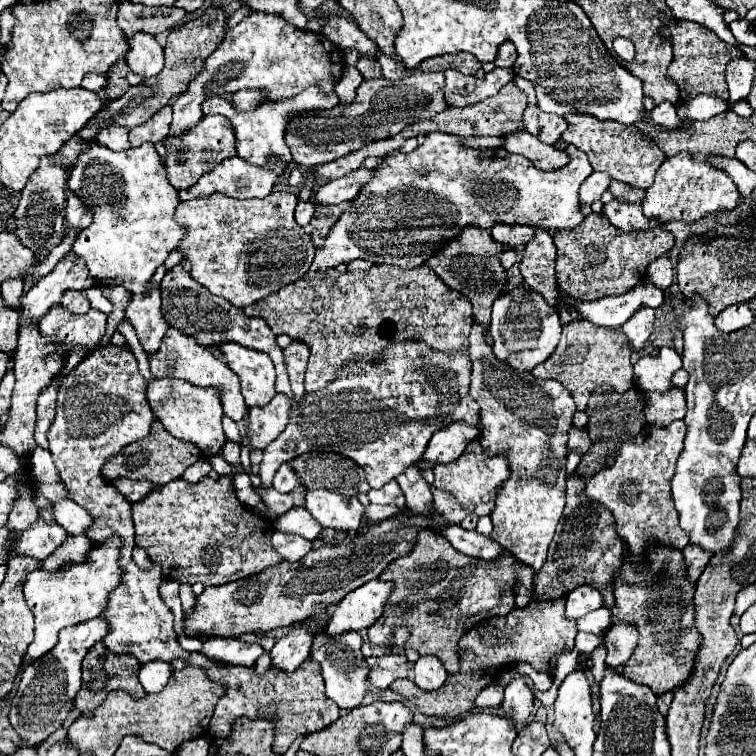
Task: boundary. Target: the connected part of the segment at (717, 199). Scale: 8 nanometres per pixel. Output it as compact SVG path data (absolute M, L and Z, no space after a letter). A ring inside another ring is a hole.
M678 153L674 157L666 157L660 165L652 187L646 189L642 209L648 219L656 219L660 225L672 221L692 223L718 209L734 209L738 197L740 193L736 185L724 171L718 171L708 163L698 163L688 153Z

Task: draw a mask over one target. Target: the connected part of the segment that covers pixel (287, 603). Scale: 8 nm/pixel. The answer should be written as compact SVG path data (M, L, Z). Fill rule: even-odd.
M406 511L406 515L400 513L398 517L366 527L360 537L350 543L324 545L320 549L312 549L296 563L282 561L276 567L264 569L264 573L232 581L228 585L206 587L200 595L196 595L196 609L184 617L184 633L240 637L244 633L268 633L276 627L300 623L312 615L314 605L324 603L328 607L338 603L344 593L376 579L388 561L410 553L416 529L422 527L426 527L422 517Z

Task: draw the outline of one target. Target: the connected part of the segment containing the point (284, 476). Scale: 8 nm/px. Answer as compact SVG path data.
M284 463L284 465L276 471L276 475L274 475L274 489L280 491L280 493L288 493L288 491L296 489L298 485L300 485L298 475L290 469L288 463Z

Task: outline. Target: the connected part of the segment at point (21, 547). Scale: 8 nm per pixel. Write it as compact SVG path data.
M38 517L36 523L32 523L20 539L16 539L16 553L36 557L38 561L44 561L64 539L68 533L58 523L46 523L42 517Z

